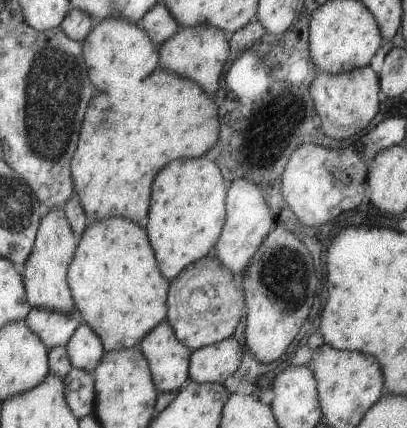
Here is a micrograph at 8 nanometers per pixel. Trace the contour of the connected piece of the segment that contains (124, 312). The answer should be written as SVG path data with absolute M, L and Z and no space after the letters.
M121 216L87 221L66 271L66 280L73 298L74 309L101 340L103 349L119 351L138 347L142 337L149 333L166 316L168 281L161 277L146 229Z

